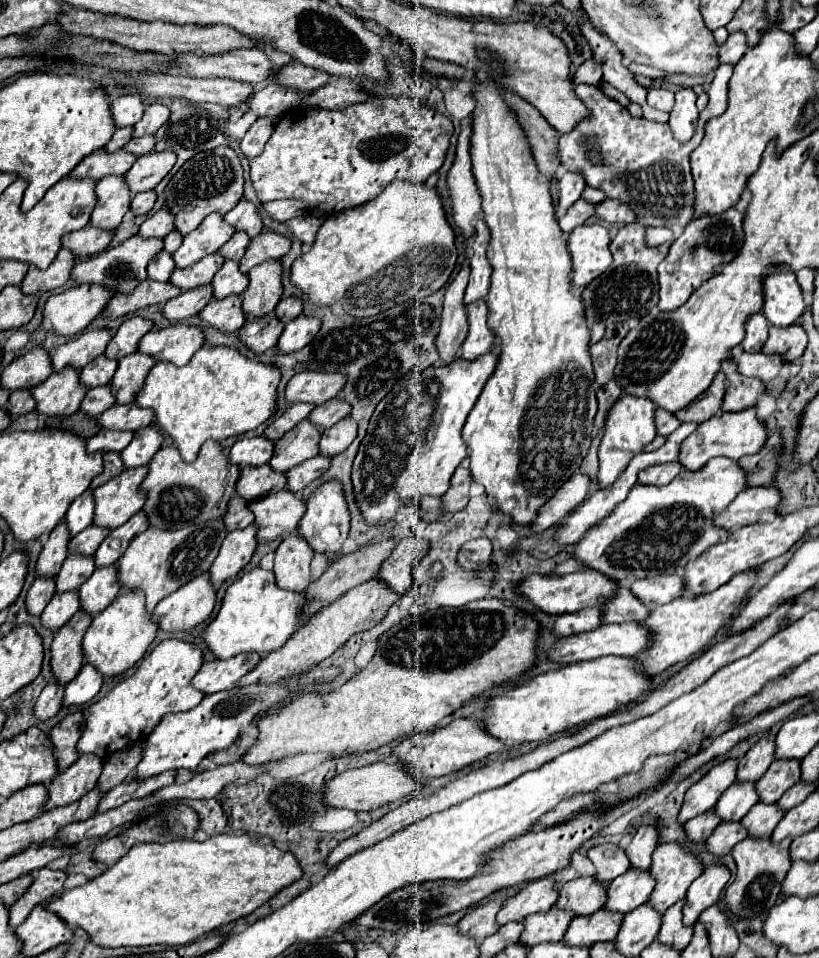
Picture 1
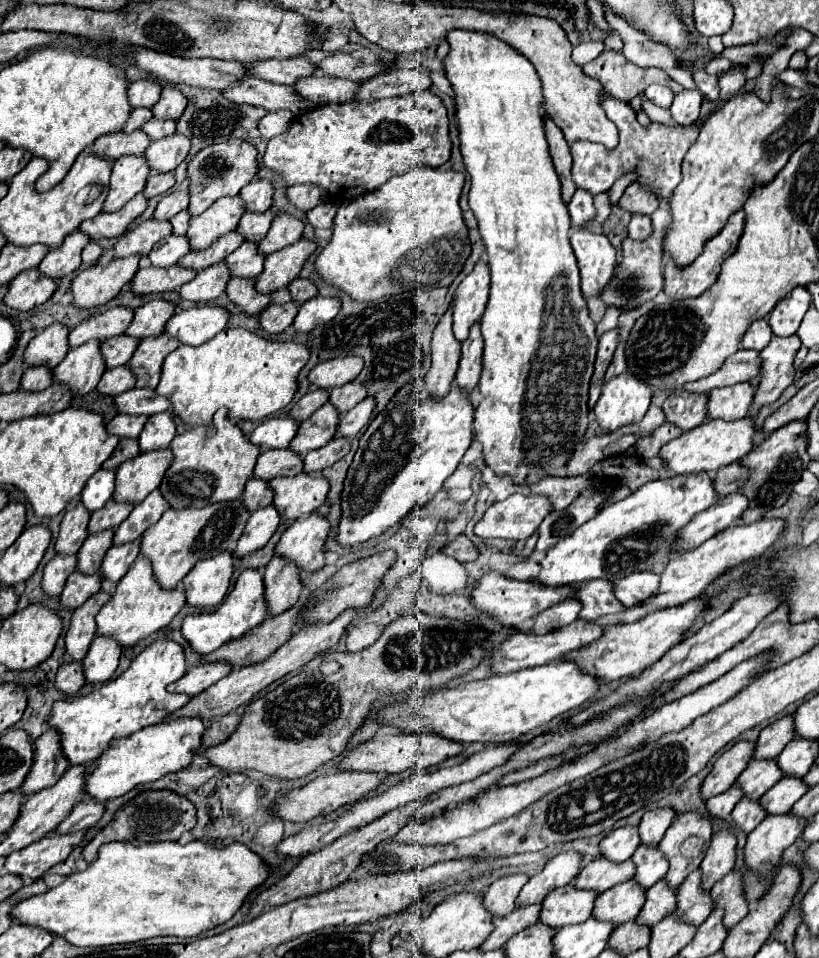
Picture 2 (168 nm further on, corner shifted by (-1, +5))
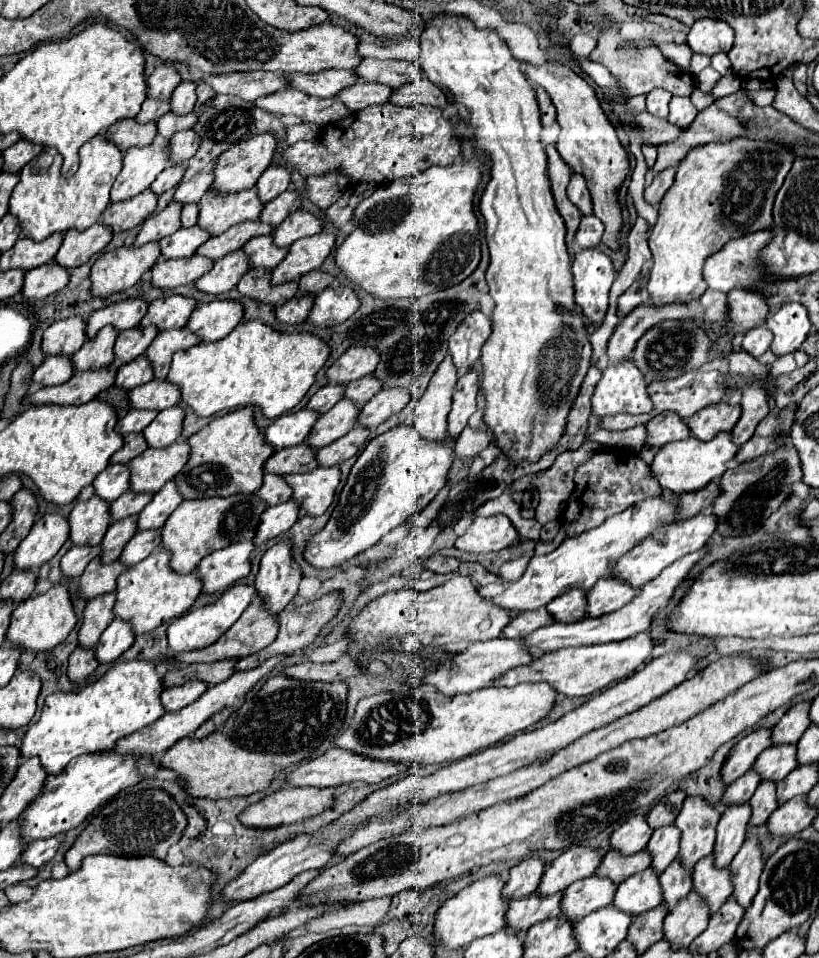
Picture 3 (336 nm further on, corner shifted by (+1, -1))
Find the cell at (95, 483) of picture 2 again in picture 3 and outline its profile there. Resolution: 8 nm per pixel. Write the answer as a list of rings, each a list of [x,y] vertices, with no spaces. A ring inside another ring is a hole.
[[[110,464],[94,478],[94,494],[106,502],[114,502],[128,490],[128,478],[130,470],[126,464]]]

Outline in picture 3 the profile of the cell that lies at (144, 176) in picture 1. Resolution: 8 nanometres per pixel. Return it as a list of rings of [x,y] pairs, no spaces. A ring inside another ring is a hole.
[[[182,130],[180,134],[174,134],[168,144],[168,160],[172,164],[182,164],[188,158],[192,158],[198,150],[198,136],[194,130]]]

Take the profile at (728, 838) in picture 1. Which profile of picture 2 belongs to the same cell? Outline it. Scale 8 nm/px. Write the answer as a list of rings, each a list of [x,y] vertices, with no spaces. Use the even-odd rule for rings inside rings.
[[[746,796],[736,804],[736,808],[732,810],[732,824],[734,828],[744,830],[746,834],[750,834],[764,818],[766,818],[766,810],[760,806],[758,800],[748,800]]]

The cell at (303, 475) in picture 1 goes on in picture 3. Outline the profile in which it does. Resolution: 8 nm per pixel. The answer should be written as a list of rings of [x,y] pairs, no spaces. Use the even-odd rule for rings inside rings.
[[[356,426],[356,428],[352,428],[346,436],[338,438],[336,442],[328,444],[326,448],[320,448],[320,450],[316,452],[318,466],[330,468],[330,466],[336,466],[336,464],[352,458],[352,456],[360,450],[360,446],[366,442],[368,434],[370,434],[370,432],[368,432],[366,428]]]

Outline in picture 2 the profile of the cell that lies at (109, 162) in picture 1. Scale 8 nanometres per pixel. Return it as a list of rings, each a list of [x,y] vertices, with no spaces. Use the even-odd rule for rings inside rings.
[[[136,130],[132,134],[126,134],[126,132],[112,132],[112,134],[104,134],[100,136],[94,144],[92,144],[92,152],[98,154],[98,156],[106,156],[110,160],[118,160],[120,156],[126,156],[126,154],[136,154],[136,156],[142,156],[144,150],[148,148],[150,144],[150,138],[146,132],[142,130]]]

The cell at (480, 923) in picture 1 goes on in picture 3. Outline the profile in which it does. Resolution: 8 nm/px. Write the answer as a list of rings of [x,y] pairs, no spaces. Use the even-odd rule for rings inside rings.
[[[538,858],[522,860],[518,866],[510,868],[508,880],[502,888],[502,898],[510,902],[510,900],[520,900],[534,894],[544,868],[546,866]]]

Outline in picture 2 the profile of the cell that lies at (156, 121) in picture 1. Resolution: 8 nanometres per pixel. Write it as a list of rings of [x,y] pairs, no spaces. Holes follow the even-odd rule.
[[[164,88],[162,98],[152,108],[152,112],[154,112],[154,118],[160,118],[160,120],[180,118],[186,104],[188,104],[188,98],[178,88]]]

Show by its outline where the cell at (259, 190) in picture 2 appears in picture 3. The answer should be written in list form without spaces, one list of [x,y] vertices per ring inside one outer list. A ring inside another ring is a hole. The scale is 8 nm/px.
[[[268,168],[256,182],[258,198],[262,204],[268,204],[278,194],[286,192],[290,186],[290,172],[286,168]]]

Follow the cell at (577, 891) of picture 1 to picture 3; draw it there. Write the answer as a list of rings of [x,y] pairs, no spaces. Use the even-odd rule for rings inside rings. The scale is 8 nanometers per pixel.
[[[610,850],[602,858],[602,862],[600,862],[598,870],[596,870],[596,876],[598,878],[608,878],[614,884],[620,884],[628,876],[638,874],[638,872],[646,870],[648,866],[650,866],[650,854],[646,854],[646,850],[640,850],[640,852],[632,854],[632,856],[622,856],[620,852]]]

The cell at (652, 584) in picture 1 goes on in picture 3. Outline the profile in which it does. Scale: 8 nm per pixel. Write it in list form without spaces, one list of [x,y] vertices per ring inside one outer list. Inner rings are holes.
[[[602,578],[588,590],[588,616],[596,618],[610,614],[620,606],[626,606],[638,592],[640,588],[618,578]]]

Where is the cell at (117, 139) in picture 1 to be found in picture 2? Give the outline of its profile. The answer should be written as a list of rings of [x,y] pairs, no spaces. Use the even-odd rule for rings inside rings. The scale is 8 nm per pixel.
[[[134,108],[124,126],[124,132],[134,132],[134,130],[142,128],[150,118],[152,118],[152,108]]]

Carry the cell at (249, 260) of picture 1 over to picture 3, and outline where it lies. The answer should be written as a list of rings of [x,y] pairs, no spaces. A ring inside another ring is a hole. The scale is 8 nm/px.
[[[296,210],[274,230],[272,240],[278,248],[288,248],[292,242],[296,242],[300,238],[318,234],[320,228],[322,228],[322,222],[316,216],[312,216],[304,210]]]

